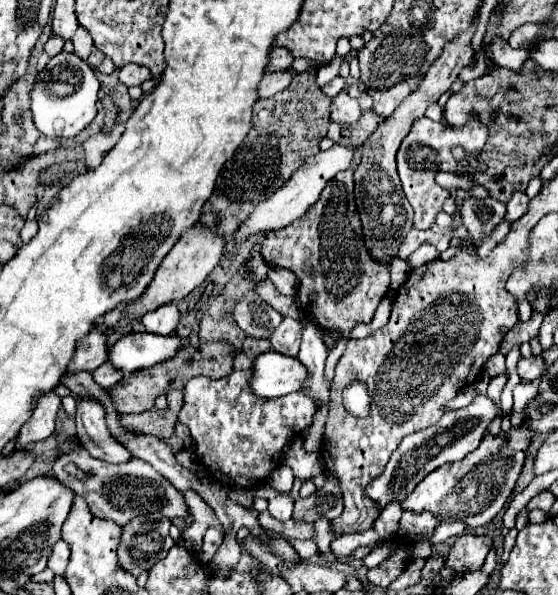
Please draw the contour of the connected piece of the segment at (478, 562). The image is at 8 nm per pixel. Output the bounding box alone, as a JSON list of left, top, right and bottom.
[446,533,494,575]

